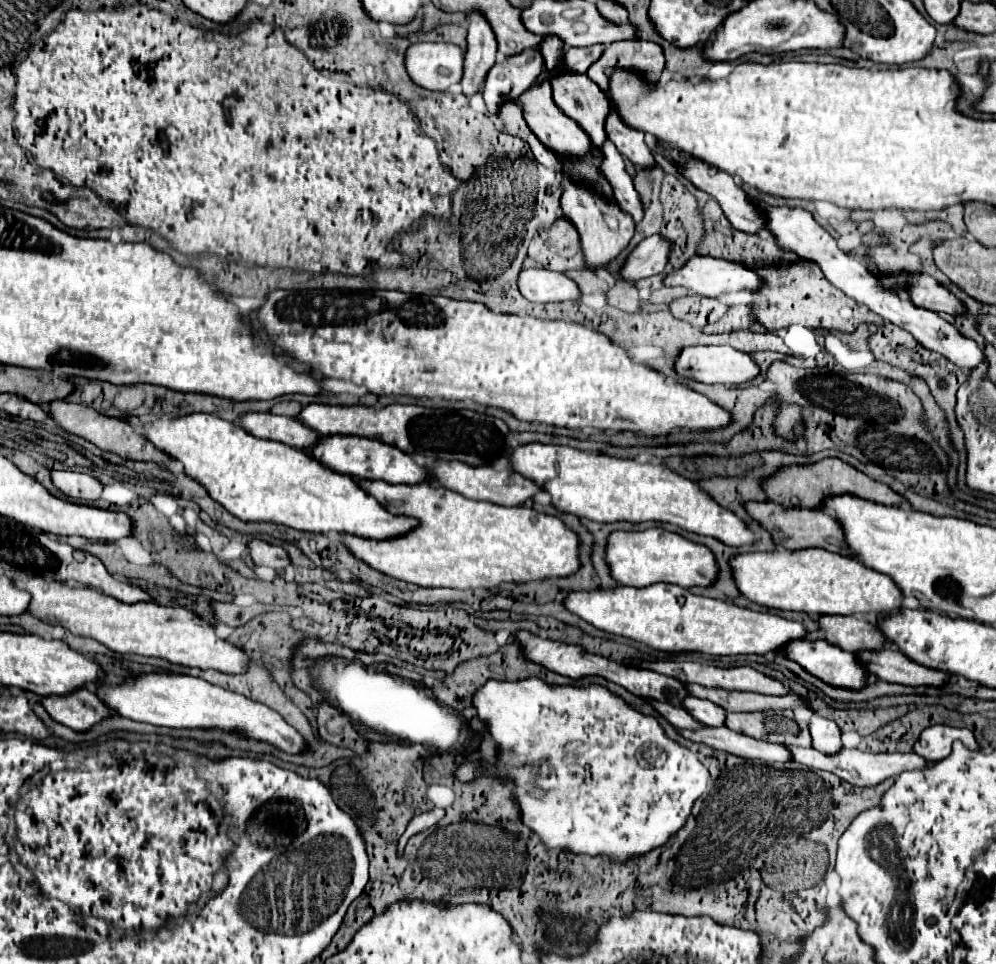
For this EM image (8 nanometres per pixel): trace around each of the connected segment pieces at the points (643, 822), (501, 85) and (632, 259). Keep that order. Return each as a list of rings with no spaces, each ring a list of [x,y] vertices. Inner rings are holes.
[[[539,676],[513,682],[491,678],[473,694],[473,708],[495,738],[498,763],[465,760],[455,768],[455,778],[473,782],[479,778],[511,777],[516,786],[521,821],[543,840],[547,850],[569,852],[573,856],[601,856],[611,864],[623,864],[667,844],[671,836],[685,826],[695,800],[707,790],[709,770],[699,758],[675,740],[671,744],[671,738],[655,716],[633,710],[621,696],[605,686],[549,684]],[[655,752],[657,760],[651,760]],[[533,768],[540,771],[535,774]],[[549,770],[553,770],[551,776],[547,774]]]
[[[527,48],[519,54],[497,62],[485,76],[483,100],[487,114],[495,116],[501,102],[517,100],[543,72],[543,56],[537,48]]]
[[[661,234],[645,238],[627,258],[623,266],[623,276],[629,280],[647,278],[653,274],[661,274],[665,266],[669,264],[669,252],[673,248],[673,242],[663,238]]]

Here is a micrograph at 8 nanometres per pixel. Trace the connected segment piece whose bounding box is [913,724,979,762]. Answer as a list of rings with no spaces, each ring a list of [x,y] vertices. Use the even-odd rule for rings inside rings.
[[[935,724],[923,730],[921,740],[917,740],[913,746],[913,752],[921,754],[927,762],[939,762],[951,754],[951,744],[955,740],[961,740],[969,750],[979,750],[979,744],[975,742],[971,730]]]

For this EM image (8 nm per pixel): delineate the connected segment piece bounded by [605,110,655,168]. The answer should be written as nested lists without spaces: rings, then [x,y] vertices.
[[[611,110],[609,118],[605,122],[607,138],[621,150],[623,156],[627,156],[637,168],[653,168],[655,160],[652,150],[645,143],[644,132],[629,130],[621,118],[617,118],[617,112]]]

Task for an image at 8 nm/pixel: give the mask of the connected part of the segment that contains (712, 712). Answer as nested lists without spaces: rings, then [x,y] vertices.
[[[689,696],[689,698],[685,698],[683,706],[685,706],[685,710],[689,710],[689,714],[693,714],[705,726],[723,726],[725,724],[727,712],[709,700]]]

